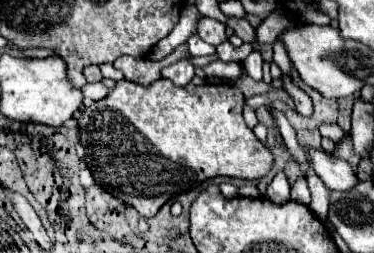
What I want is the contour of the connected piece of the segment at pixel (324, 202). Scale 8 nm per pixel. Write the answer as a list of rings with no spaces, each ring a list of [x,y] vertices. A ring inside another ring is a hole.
[[[309,165],[309,169],[306,175],[308,188],[310,188],[310,194],[312,194],[312,202],[310,202],[310,210],[314,212],[314,216],[318,220],[326,220],[328,216],[328,206],[330,206],[330,190],[322,184],[322,180],[314,174],[312,165]]]

